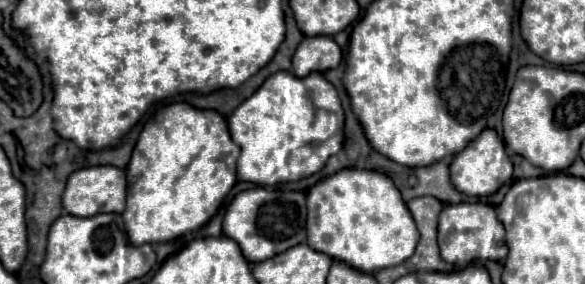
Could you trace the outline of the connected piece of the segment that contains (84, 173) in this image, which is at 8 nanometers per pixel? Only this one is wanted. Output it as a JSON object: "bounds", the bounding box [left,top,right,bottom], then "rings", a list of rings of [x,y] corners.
{"bounds":[62,165,126,217],"rings":[[[96,165],[74,171],[68,177],[66,191],[62,195],[64,209],[76,217],[92,217],[94,213],[122,213],[126,201],[126,173],[114,165]]]}

